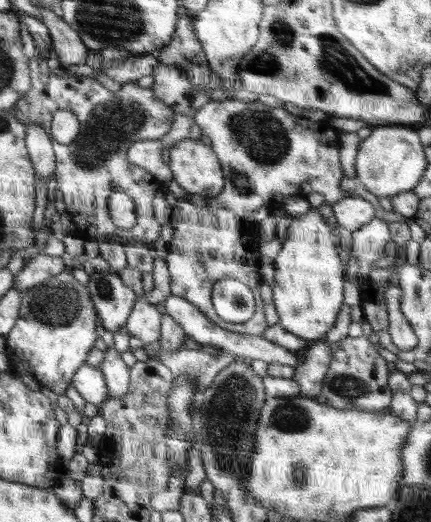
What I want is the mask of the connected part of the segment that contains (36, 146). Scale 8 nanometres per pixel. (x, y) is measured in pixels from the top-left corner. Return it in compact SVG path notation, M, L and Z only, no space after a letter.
M39 124L27 126L26 147L34 164L38 179L49 182L56 170L56 157L52 148L52 138Z

